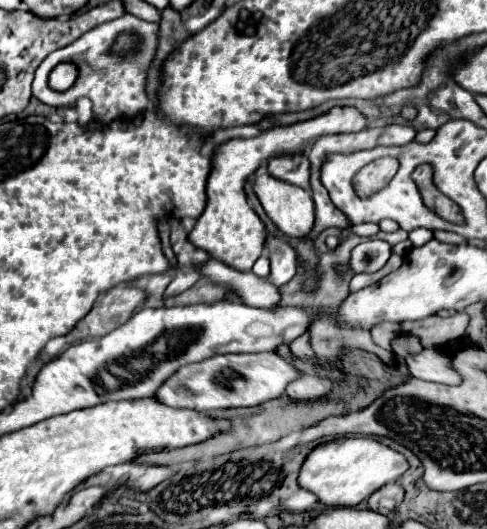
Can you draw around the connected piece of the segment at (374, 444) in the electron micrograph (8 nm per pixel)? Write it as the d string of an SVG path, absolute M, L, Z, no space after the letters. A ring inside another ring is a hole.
M338 438L316 446L304 462L298 482L304 490L316 494L326 506L358 506L378 488L396 482L408 470L408 460L398 450L374 438Z

